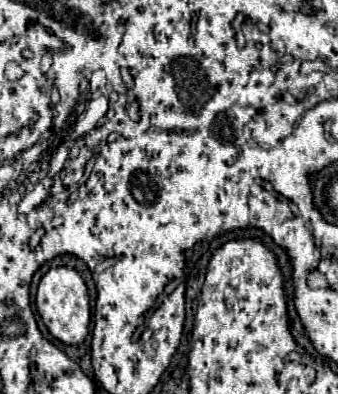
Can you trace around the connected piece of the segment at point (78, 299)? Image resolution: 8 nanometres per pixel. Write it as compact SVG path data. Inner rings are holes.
M68 267L50 269L38 285L36 293L36 309L42 317L42 323L50 331L50 335L66 345L80 345L88 335L90 325L90 297L82 277Z

